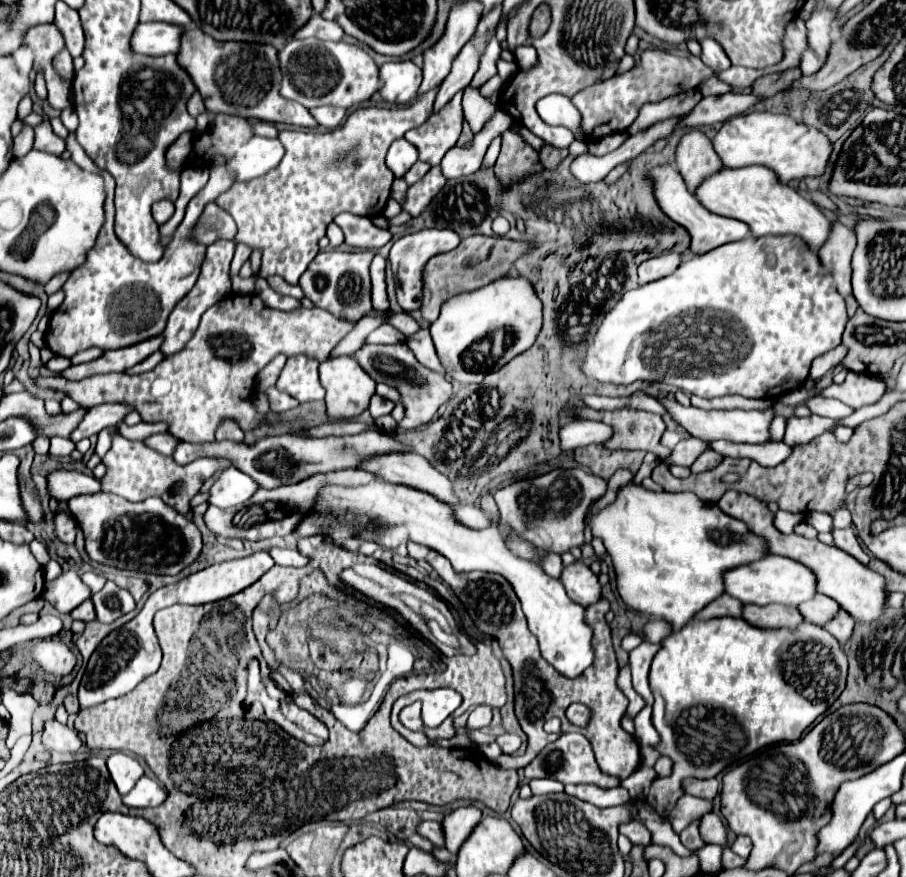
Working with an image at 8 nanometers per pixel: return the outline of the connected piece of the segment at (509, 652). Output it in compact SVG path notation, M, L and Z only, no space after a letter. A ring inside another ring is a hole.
M412 542L408 544L408 554L414 560L424 558L438 572L438 576L446 584L450 584L450 588L464 604L466 612L470 614L470 618L478 626L478 630L484 634L490 634L494 640L498 640L504 658L512 666L512 676L514 676L514 686L516 686L514 712L516 712L516 718L518 718L524 734L528 736L528 745L524 756L504 754L499 756L495 761L499 768L514 768L514 770L524 768L530 760L534 760L534 756L546 744L554 742L558 738L558 734L546 734L542 728L544 720L548 720L552 716L558 716L562 720L562 732L580 732L590 740L594 754L596 754L596 762L600 764L600 768L606 774L612 774L612 776L618 776L624 780L640 768L640 746L638 746L636 738L632 734L628 734L620 724L620 720L626 712L626 706L628 706L628 698L616 686L618 664L616 664L616 654L614 654L612 640L610 640L610 626L604 620L604 614L610 610L610 602L606 598L600 598L596 604L586 608L584 620L594 630L594 636L592 636L594 662L588 670L584 670L584 674L580 674L578 678L572 680L572 678L564 678L562 674L556 674L556 668L542 658L538 640L528 630L526 616L520 608L520 600L514 594L514 590L506 578L502 578L498 574L486 574L486 572L456 572L452 568L452 564L442 554L434 552L430 548L424 548L424 546L416 546ZM572 702L582 702L592 712L590 722L584 728L578 728L566 720L564 712Z

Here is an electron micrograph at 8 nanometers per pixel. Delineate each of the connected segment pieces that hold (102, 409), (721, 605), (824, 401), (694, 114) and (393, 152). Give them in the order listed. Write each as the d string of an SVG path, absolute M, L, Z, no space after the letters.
M112 402L112 404L100 404L88 410L88 414L84 416L84 420L80 422L80 428L76 428L70 436L70 440L78 442L82 438L88 438L92 434L98 434L102 428L106 426L116 426L118 422L122 422L126 418L126 414L130 414L134 408L124 404L124 402Z
M720 594L716 600L712 600L708 606L704 606L704 610L694 614L694 618L696 620L710 620L710 618L720 618L720 616L738 616L740 618L740 610L742 610L740 600L736 600L728 594Z
M812 396L804 402L804 406L818 416L830 416L830 418L846 418L852 414L852 408L842 404L840 400L834 398L822 398L822 396Z
M726 94L726 96L712 96L704 98L690 114L684 118L680 126L702 126L702 124L714 124L714 122L726 122L732 116L744 114L754 104L762 102L762 96L756 94Z
M404 138L392 142L392 146L386 154L386 164L396 176L404 176L416 160L418 160L418 150Z

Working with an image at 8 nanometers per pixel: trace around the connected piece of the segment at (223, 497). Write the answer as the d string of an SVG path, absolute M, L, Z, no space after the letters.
M228 468L212 484L208 504L218 508L230 508L246 502L256 490L258 486L252 478L248 478L248 474L240 472L238 468Z

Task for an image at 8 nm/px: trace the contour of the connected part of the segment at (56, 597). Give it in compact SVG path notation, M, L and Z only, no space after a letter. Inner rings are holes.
M70 570L70 572L64 572L62 576L58 576L56 580L46 582L42 598L46 602L50 602L58 612L68 614L76 606L80 606L84 600L90 598L90 590L80 580L80 576L74 570Z

